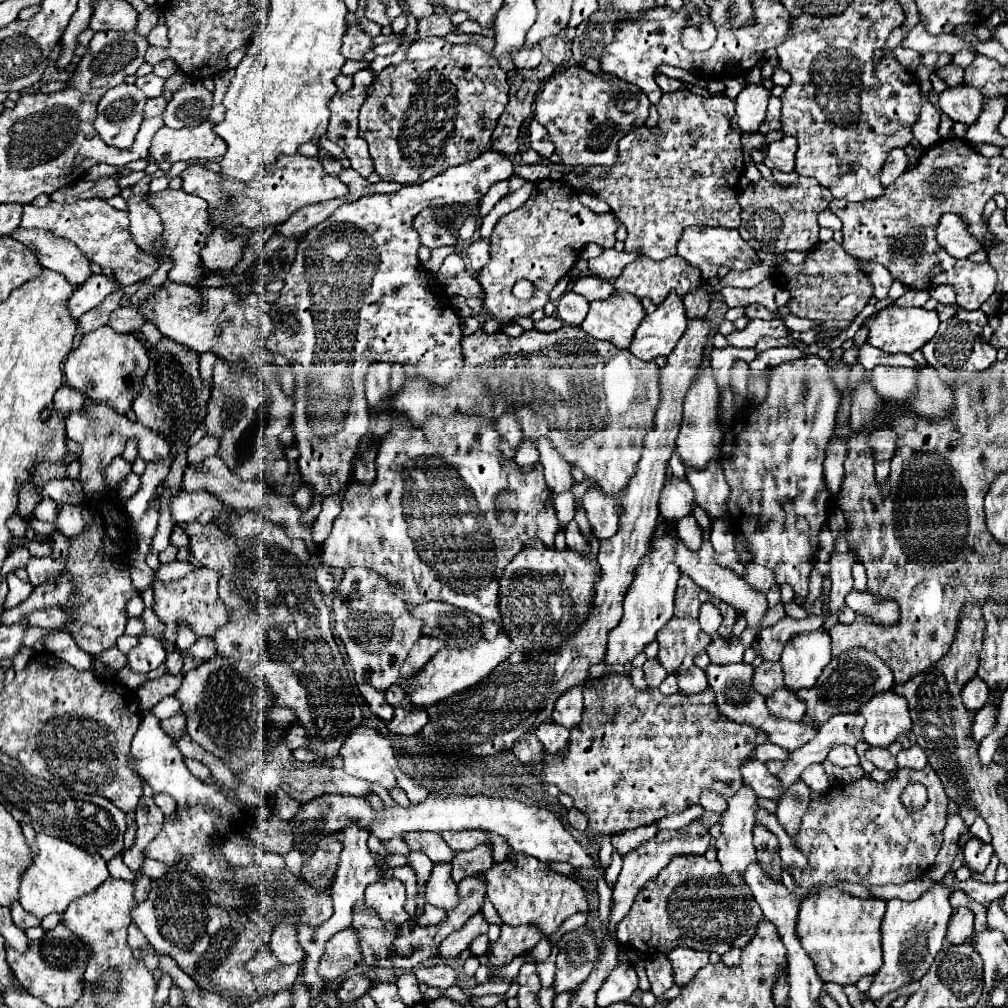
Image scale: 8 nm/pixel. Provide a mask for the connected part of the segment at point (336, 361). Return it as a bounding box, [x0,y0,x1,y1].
[265,151,513,497]

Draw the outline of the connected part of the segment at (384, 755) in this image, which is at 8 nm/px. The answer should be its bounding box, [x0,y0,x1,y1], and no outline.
[339,725,399,791]

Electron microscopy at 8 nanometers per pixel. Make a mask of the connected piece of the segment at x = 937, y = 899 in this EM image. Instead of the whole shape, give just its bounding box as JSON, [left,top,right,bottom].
[867,871,955,1001]

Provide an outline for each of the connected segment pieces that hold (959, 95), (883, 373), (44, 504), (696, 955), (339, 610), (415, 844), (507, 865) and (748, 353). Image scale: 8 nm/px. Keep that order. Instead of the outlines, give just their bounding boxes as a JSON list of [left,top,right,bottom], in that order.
[[939,85,987,123],[871,365,917,401],[35,497,59,521],[667,947,709,985],[333,567,423,691],[403,831,455,863],[487,849,587,935],[711,345,757,377]]

